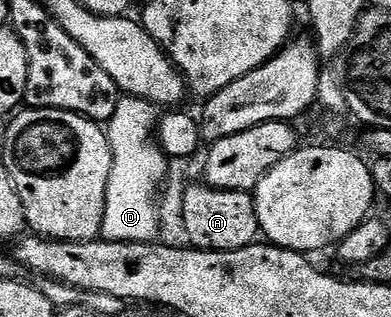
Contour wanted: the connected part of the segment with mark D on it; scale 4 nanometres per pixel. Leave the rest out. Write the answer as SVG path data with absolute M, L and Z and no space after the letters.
M122 96L119 97L116 112L105 127L106 137L110 140L110 150L114 153L101 233L101 237L107 242L154 242L157 239L158 206L154 201L158 198L158 189L161 188L171 166L166 153L152 137L159 121L160 114L154 103L146 102L142 98Z

